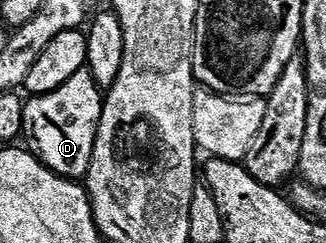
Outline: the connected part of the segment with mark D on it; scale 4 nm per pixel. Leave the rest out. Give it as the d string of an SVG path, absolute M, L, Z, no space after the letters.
M87 70L67 78L59 90L46 96L29 96L23 110L23 144L42 164L46 164L55 174L67 177L68 180L84 181L89 174L91 158L95 150L97 127L101 121L103 103L102 89L98 88L95 78Z

